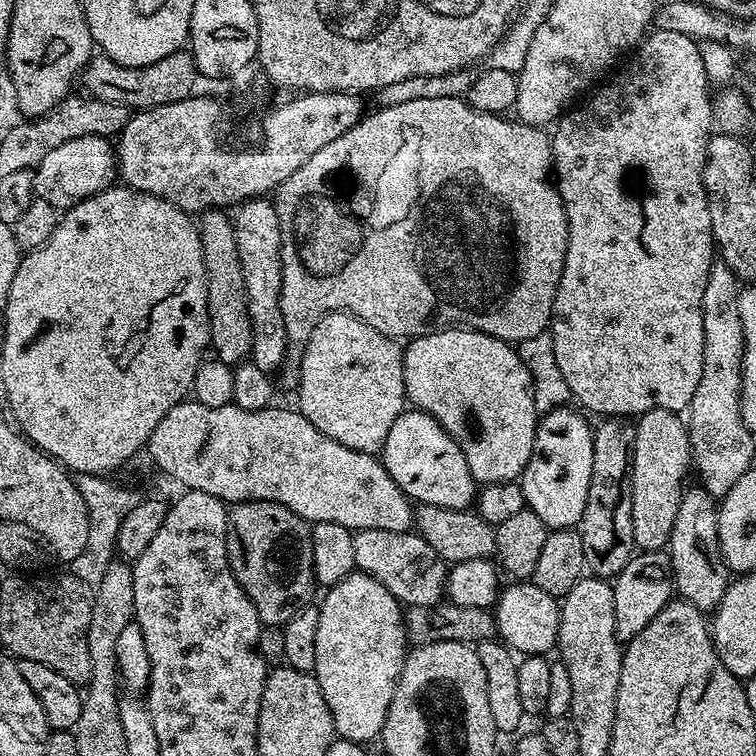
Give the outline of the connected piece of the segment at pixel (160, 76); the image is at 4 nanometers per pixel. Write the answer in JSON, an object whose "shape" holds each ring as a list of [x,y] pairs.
{"shape":[[[181,50],[154,62],[150,66],[127,68],[103,54],[93,55],[82,73],[83,91],[129,110],[166,106],[170,102],[182,102],[197,91],[198,73],[191,51]]]}

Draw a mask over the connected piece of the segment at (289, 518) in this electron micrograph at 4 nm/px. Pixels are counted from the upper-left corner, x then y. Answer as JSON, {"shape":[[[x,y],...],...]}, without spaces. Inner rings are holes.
{"shape":[[[246,500],[243,504],[237,504],[228,513],[228,561],[232,567],[232,573],[236,581],[242,586],[242,590],[246,594],[246,598],[250,598],[250,602],[254,602],[254,610],[258,614],[261,625],[264,626],[283,626],[287,624],[290,618],[294,618],[294,614],[298,614],[298,610],[302,610],[308,604],[313,603],[312,591],[318,588],[316,575],[314,574],[314,554],[312,553],[312,530],[309,521],[302,519],[298,514],[294,514],[294,510],[290,510],[281,504],[274,502],[266,502],[265,500]]]}

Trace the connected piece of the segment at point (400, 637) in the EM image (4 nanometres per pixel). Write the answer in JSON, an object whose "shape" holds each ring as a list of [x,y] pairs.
{"shape":[[[354,570],[327,589],[324,601],[319,601],[318,635],[314,642],[314,666],[312,672],[330,706],[336,736],[355,744],[367,745],[368,740],[379,737],[386,722],[386,710],[390,710],[390,698],[398,678],[402,674],[404,658],[410,651],[408,631],[404,628],[405,609],[382,582],[378,582],[369,572]]]}

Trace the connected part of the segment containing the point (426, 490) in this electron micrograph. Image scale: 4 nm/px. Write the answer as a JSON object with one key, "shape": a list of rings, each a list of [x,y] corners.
{"shape":[[[405,410],[390,426],[382,449],[384,469],[409,500],[416,504],[446,506],[450,510],[468,510],[473,507],[478,485],[466,466],[466,458],[434,417],[419,410]]]}

